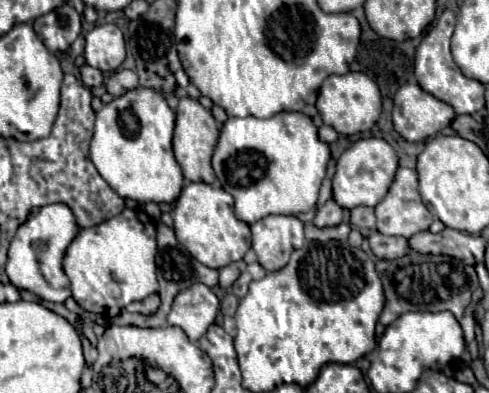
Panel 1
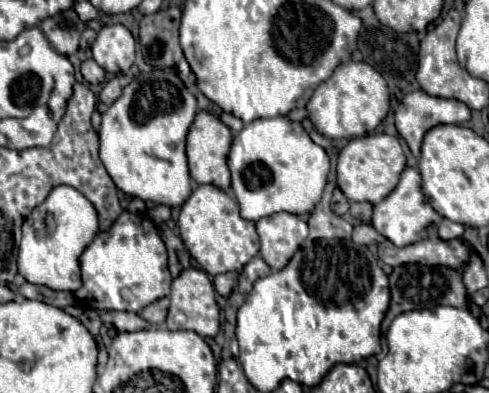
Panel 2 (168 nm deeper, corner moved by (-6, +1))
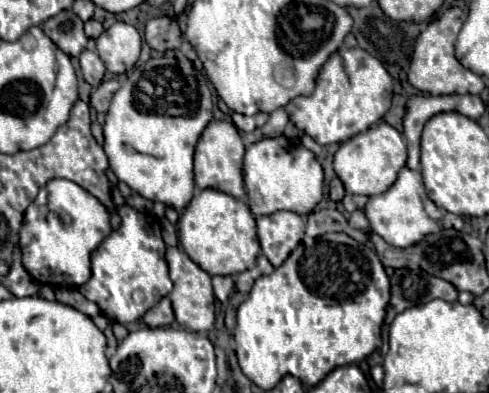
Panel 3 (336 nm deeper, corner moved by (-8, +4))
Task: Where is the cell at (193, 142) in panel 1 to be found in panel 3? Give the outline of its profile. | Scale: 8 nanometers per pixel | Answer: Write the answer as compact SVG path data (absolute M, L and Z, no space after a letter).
M212 120L200 136L194 154L194 178L198 188L214 188L224 194L232 194L234 198L242 198L246 194L244 178L242 178L242 158L244 158L244 142L234 124Z

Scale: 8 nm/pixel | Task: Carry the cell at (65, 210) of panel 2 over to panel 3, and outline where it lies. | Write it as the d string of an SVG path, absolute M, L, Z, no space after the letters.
M50 180L24 214L20 230L22 264L40 284L78 288L90 278L90 254L110 232L110 212L98 198L70 180Z

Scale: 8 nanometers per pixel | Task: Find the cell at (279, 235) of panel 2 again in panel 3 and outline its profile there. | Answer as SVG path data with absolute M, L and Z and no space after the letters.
M274 212L258 216L258 240L264 256L278 268L305 236L305 222L294 212Z

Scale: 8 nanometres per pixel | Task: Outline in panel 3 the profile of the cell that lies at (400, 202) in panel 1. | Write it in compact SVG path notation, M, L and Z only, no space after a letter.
M402 168L396 182L380 196L368 198L364 206L364 214L370 222L370 228L382 236L390 246L396 248L408 248L416 242L420 242L424 236L440 230L438 224L426 214L424 204L422 204L422 194L424 194L424 184L422 184L422 174L410 168Z

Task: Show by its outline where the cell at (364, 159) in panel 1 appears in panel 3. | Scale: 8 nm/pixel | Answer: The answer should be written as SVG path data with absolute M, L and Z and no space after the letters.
M378 122L376 126L370 126L366 132L360 132L354 138L342 142L338 152L334 154L334 172L342 180L346 192L350 194L382 194L384 190L388 190L388 186L392 186L404 164L406 144L402 140L402 134L386 122Z

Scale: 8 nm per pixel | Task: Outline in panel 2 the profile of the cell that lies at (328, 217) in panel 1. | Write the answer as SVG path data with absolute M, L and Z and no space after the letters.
M336 187L334 189L334 195L332 195L332 211L336 213L336 215L346 215L348 213L348 209L350 209L350 201L344 197L344 193Z

